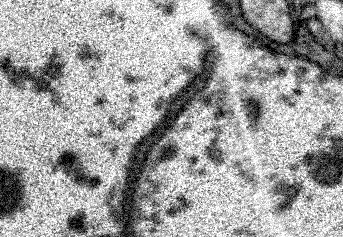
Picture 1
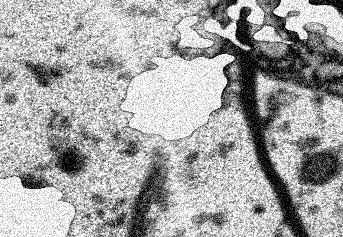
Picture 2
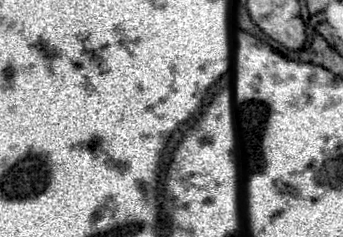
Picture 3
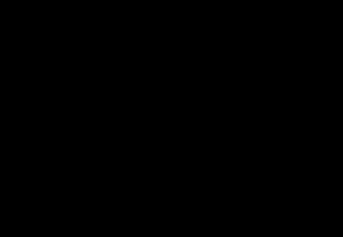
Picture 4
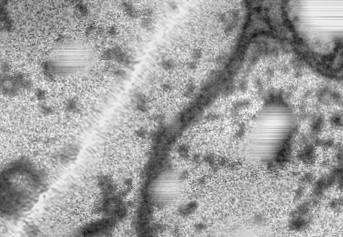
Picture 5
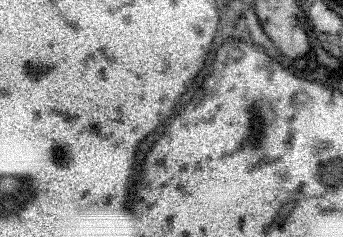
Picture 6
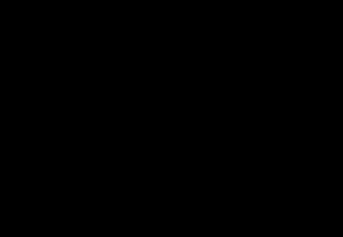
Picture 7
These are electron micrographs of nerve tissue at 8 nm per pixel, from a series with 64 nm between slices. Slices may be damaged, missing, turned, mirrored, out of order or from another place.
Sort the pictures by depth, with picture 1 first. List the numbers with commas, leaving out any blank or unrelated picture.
1, 3, 5, 6, 2

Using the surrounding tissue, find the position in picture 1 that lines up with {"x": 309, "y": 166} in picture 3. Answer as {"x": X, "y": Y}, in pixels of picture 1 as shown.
{"x": 306, "y": 162}

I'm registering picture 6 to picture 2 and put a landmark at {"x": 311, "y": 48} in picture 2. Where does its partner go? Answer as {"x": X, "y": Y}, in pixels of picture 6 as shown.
{"x": 329, "y": 50}

